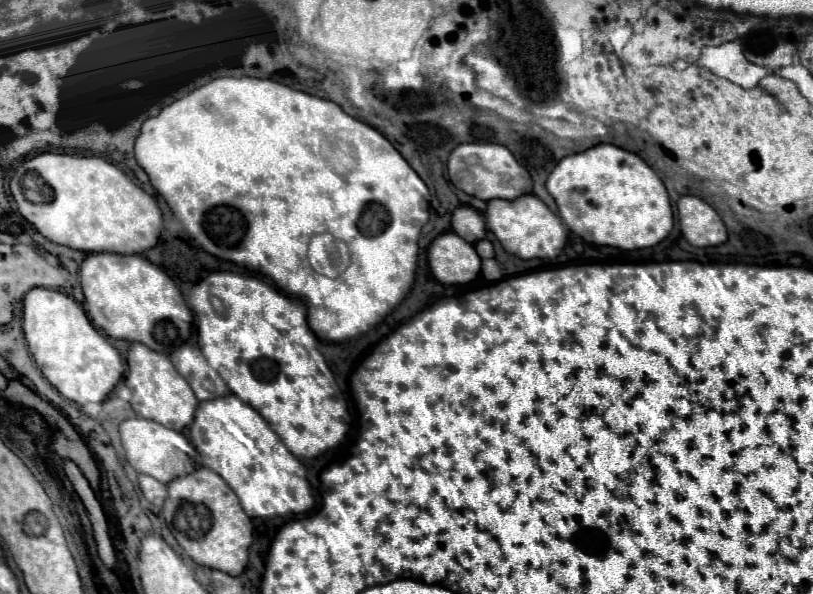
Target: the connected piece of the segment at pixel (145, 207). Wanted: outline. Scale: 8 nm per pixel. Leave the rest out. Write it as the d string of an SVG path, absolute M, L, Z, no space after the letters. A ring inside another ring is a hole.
M37 154L13 174L9 190L17 210L51 242L81 252L143 254L159 240L163 218L153 196L133 184L117 166L97 156ZM53 188L53 200L49 196Z

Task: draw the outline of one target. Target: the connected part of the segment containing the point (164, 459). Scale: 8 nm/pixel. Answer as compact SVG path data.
M131 418L121 422L119 426L119 434L121 434L121 444L125 448L125 456L127 462L139 472L139 474L147 474L157 478L159 482L167 484L173 478L179 476L187 476L191 472L195 472L195 448L185 440L183 434L165 428L159 422L147 420L147 418Z

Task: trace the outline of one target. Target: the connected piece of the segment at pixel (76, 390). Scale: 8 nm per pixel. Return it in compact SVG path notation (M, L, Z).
M33 288L23 304L23 332L43 376L61 396L79 406L103 402L121 380L125 368L119 352L93 328L83 306L71 296L49 288Z

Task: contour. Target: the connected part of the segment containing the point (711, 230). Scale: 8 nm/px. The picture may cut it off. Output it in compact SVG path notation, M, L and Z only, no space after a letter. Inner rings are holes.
M681 196L677 202L681 232L691 246L719 246L727 240L727 228L719 214L697 196Z

